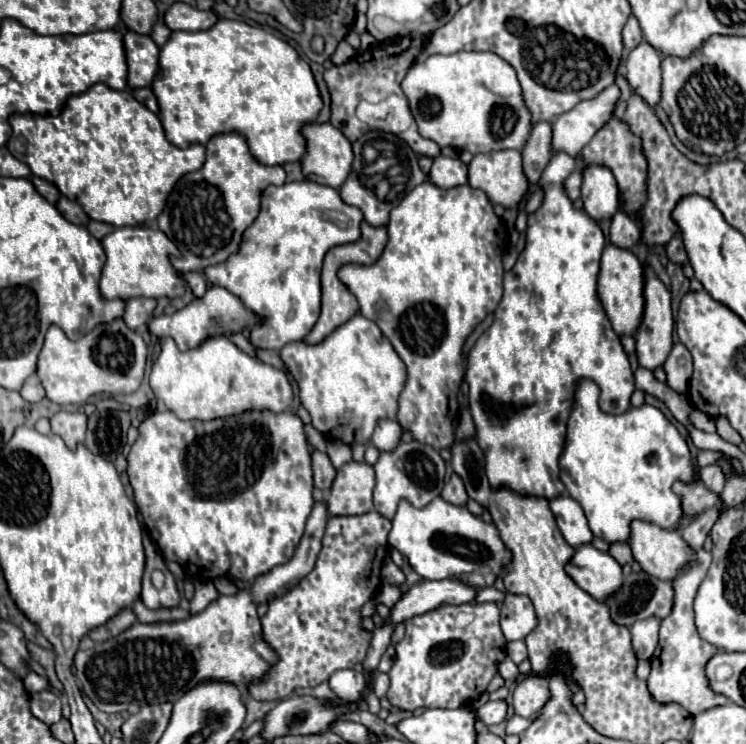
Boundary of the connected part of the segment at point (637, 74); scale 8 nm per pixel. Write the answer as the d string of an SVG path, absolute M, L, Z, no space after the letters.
M646 41L636 45L626 57L626 79L650 107L660 101L660 61L660 53Z

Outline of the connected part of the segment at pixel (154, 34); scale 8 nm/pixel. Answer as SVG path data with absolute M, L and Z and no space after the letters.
M158 19L158 21L154 23L152 31L150 31L150 37L152 37L152 41L154 41L158 47L162 47L162 45L166 43L168 35L170 35L170 29L168 29L168 27L162 23L162 19Z

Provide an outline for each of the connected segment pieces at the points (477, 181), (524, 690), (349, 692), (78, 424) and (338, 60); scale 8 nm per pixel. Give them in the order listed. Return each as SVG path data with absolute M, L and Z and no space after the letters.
M502 149L494 153L480 153L468 163L468 183L476 189L482 189L494 205L502 207L518 207L520 199L528 189L528 179L524 179L522 171L522 155L516 149Z
M546 674L526 675L514 689L514 711L522 717L532 717L548 701L548 677Z
M342 669L336 671L330 677L330 687L340 699L356 699L360 691L364 691L364 675L354 669Z
M60 411L52 419L52 433L60 435L70 449L76 449L78 443L84 443L86 437L86 415Z
M342 40L331 57L331 61L334 65L342 65L344 63L347 63L349 61L349 47L346 40Z

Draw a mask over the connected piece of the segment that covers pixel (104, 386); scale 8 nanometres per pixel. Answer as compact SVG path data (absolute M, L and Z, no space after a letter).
M122 317L96 325L90 333L86 333L78 341L68 341L64 331L56 325L52 325L44 337L44 347L38 355L38 377L40 383L46 389L46 397L58 405L84 405L88 397L98 395L98 393L108 393L108 395L126 395L134 393L144 377L144 367L146 367L146 357L148 357L148 347L142 339L140 333L132 331Z

